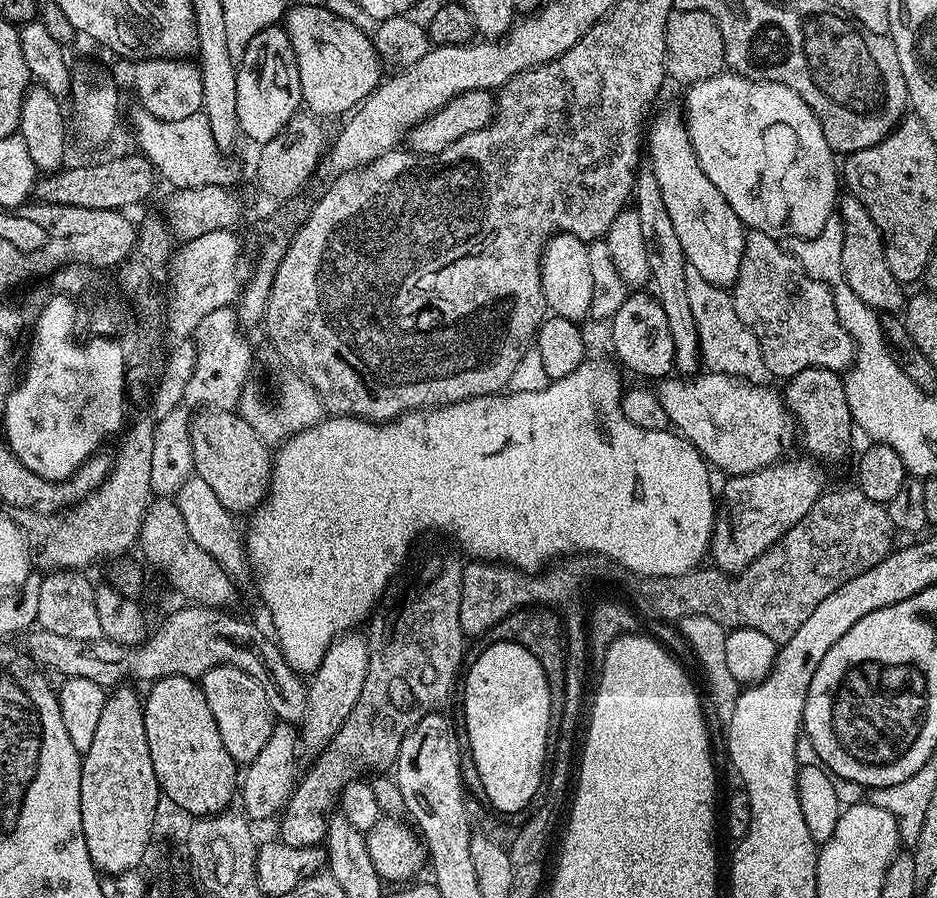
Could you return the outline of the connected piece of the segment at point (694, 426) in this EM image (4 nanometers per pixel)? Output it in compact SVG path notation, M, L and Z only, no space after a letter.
M707 370L691 378L672 379L661 379L657 383L660 385L655 385L654 388L656 396L662 402L662 408L666 410L669 425L684 439L689 440L713 469L721 468L728 476L741 476L771 468L783 457L780 455L784 452L784 435L788 432L790 413L779 391L771 392L764 388L768 386Z

